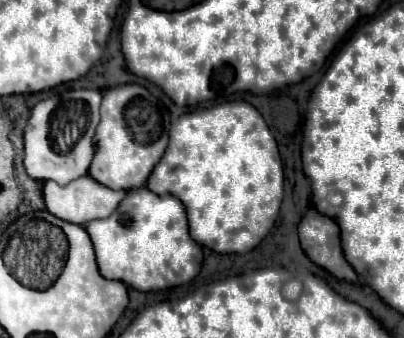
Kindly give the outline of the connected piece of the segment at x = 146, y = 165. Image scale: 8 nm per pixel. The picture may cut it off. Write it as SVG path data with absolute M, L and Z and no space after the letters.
M123 84L105 90L101 104L101 122L97 126L97 152L89 168L99 184L111 190L135 190L145 186L151 170L163 156L169 140L169 110L157 102L141 84Z

